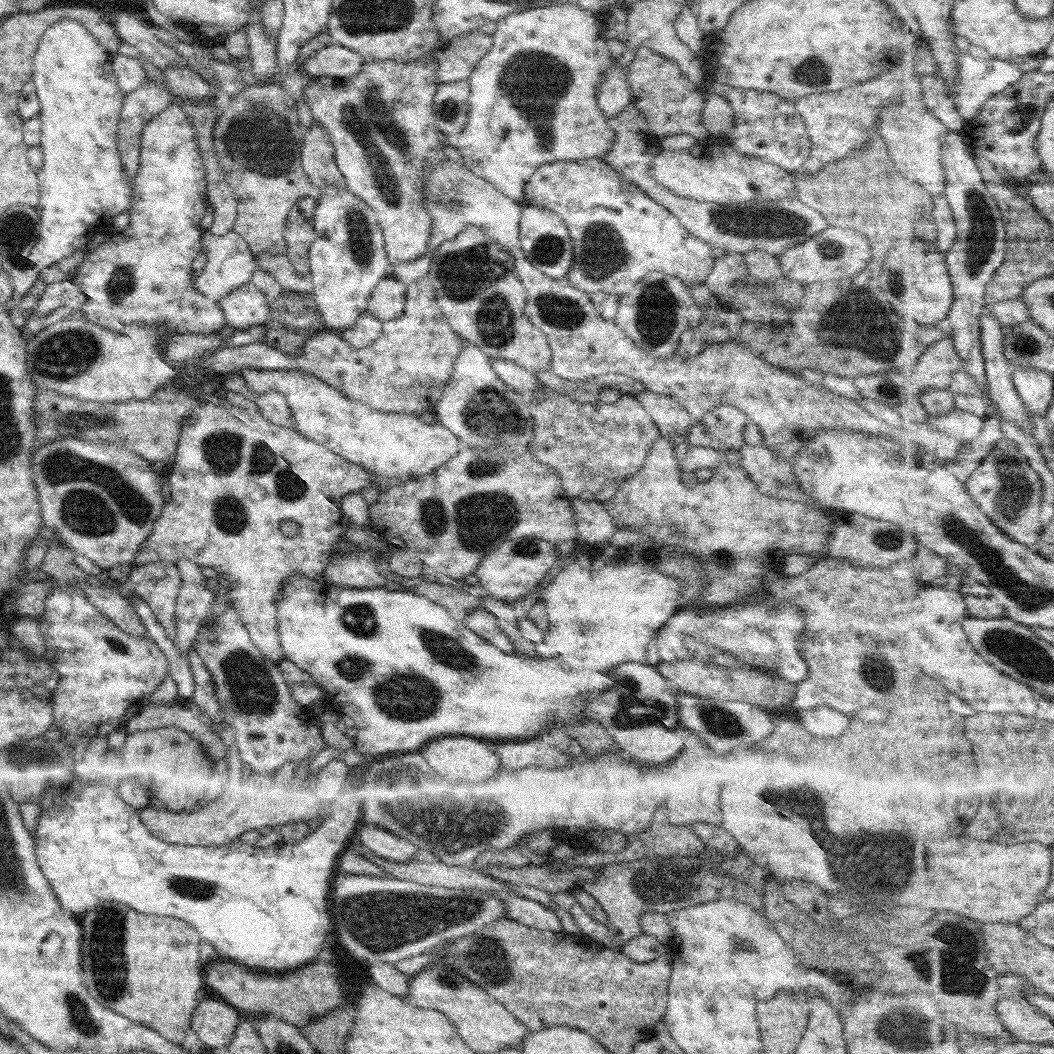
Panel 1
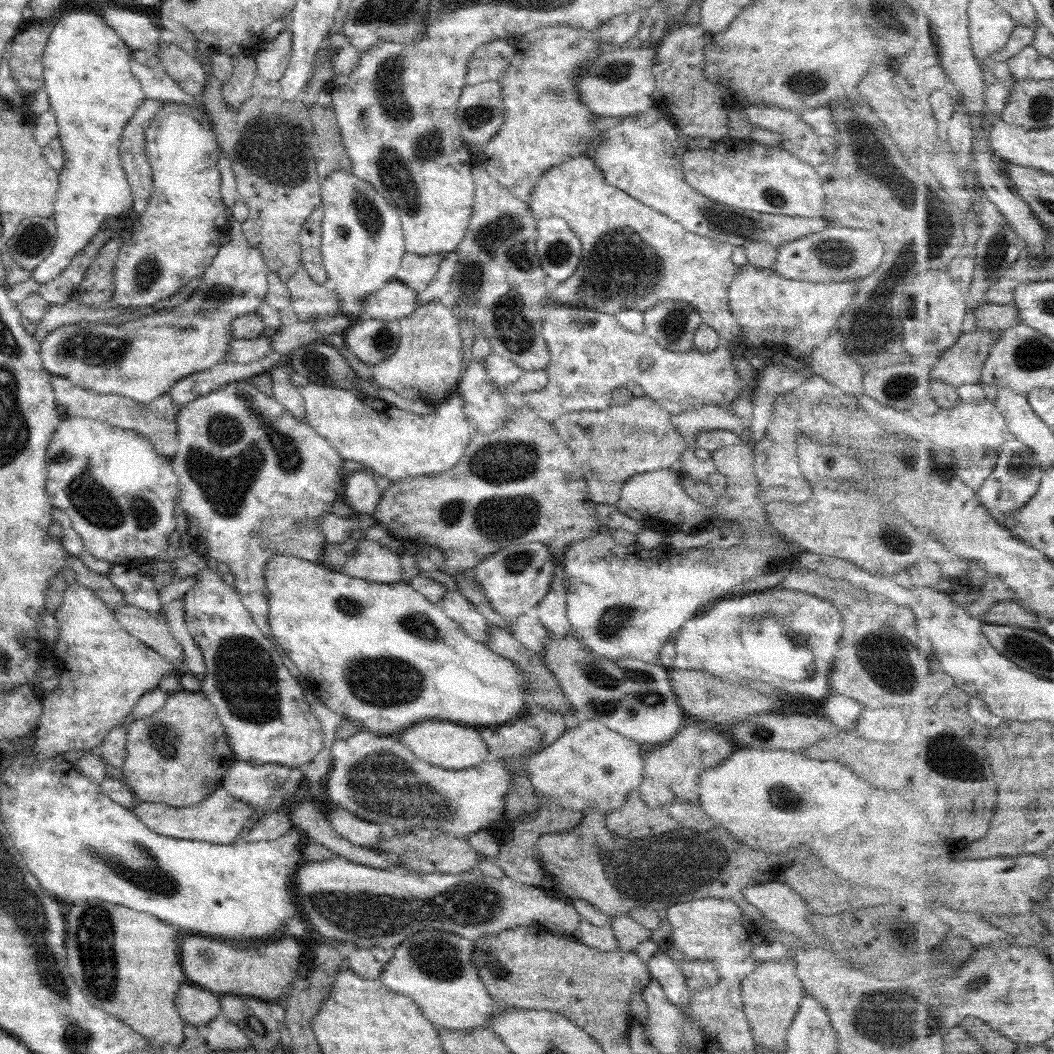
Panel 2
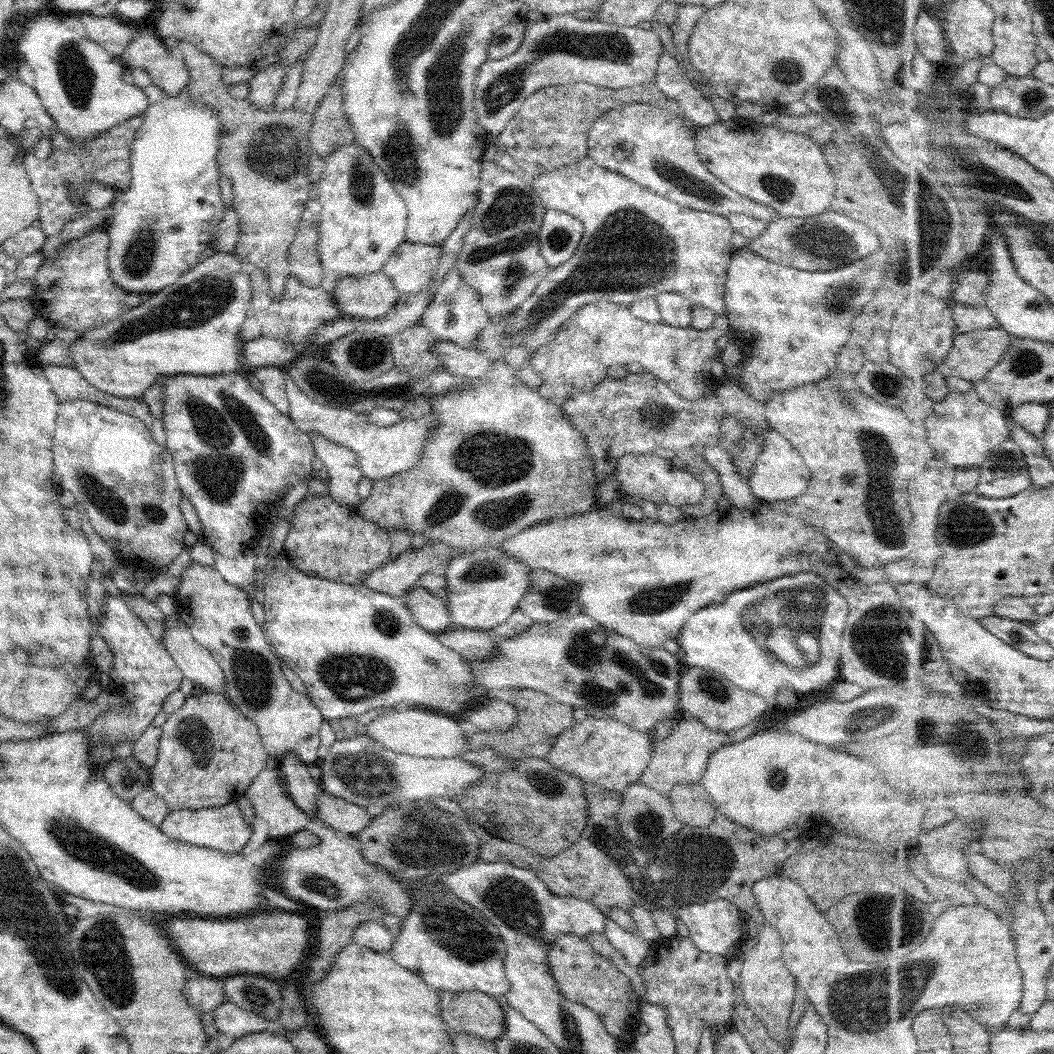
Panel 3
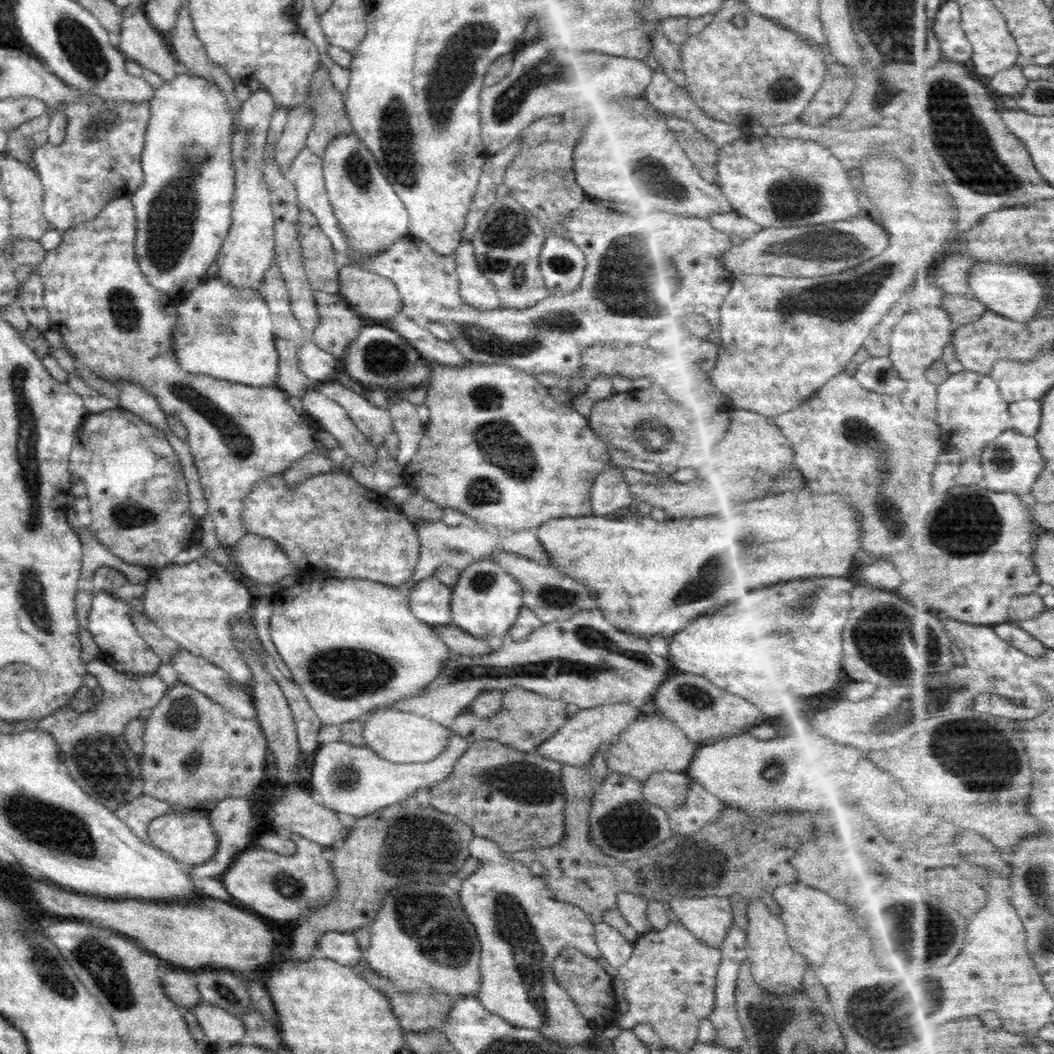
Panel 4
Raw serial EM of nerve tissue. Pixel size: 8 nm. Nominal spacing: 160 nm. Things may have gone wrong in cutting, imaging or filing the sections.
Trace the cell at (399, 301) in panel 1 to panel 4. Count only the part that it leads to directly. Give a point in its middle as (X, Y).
(367, 294)

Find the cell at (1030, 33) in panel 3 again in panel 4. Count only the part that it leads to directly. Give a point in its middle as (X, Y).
(1031, 19)

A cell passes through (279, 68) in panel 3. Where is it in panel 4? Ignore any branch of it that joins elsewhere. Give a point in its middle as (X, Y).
(248, 253)

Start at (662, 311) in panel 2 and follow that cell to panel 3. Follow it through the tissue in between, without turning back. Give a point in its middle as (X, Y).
(676, 311)

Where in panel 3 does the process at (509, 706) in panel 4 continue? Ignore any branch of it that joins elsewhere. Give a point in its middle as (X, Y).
(542, 716)

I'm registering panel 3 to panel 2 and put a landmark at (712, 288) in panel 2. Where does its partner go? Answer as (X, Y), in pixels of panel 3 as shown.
(711, 270)

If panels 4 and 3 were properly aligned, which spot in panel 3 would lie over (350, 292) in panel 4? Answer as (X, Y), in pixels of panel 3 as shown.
(337, 289)

